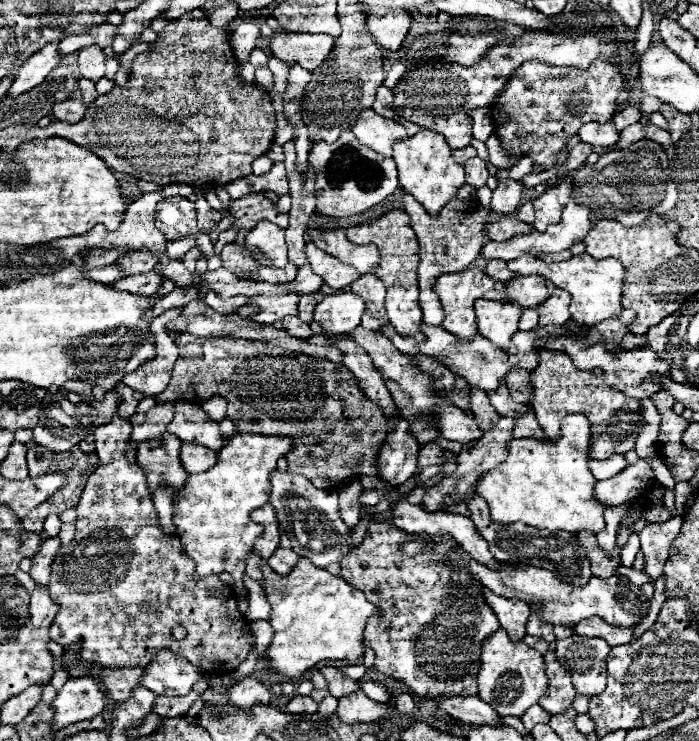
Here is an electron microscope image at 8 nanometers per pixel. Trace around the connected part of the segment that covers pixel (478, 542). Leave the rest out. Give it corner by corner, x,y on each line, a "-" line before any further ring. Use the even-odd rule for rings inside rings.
408,500
396,502
394,508
392,508
392,514
394,514
394,526
404,530
404,532
428,532
430,536
450,536
464,550
472,552
472,556
476,556
476,560
480,560
482,564
496,564
494,556
488,550
488,542
480,536
480,532
476,532
476,526
472,524
472,520
468,516
454,514
454,512
444,512
444,510
428,512
420,504
410,504

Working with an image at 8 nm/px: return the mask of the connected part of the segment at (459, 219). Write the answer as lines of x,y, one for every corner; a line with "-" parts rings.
404,194
404,210
412,220
412,228
420,242
420,266
418,266
418,286
420,286
420,308
422,308
422,322
428,326
440,326
444,320
444,310
440,306
438,296
434,296
434,282
438,276
464,270
468,268
480,254
486,238
486,224
490,222
490,210
484,208
476,200
450,200
440,216
430,216
414,196

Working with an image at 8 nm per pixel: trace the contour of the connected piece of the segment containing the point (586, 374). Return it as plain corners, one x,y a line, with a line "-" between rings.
540,350
540,364
532,370
532,386
534,398
530,400
530,406
534,408
546,438
558,440
562,420
572,412
582,412
590,416
592,422
592,458
606,460
612,454
626,454
634,450
636,438
644,428
642,412
638,408
640,400
626,398
620,390
608,386
602,370
578,370
568,354

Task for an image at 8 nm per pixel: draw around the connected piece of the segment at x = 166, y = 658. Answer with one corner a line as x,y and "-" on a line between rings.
158,652
144,670
142,686
156,692
156,696
186,696
200,676
202,672
182,656

